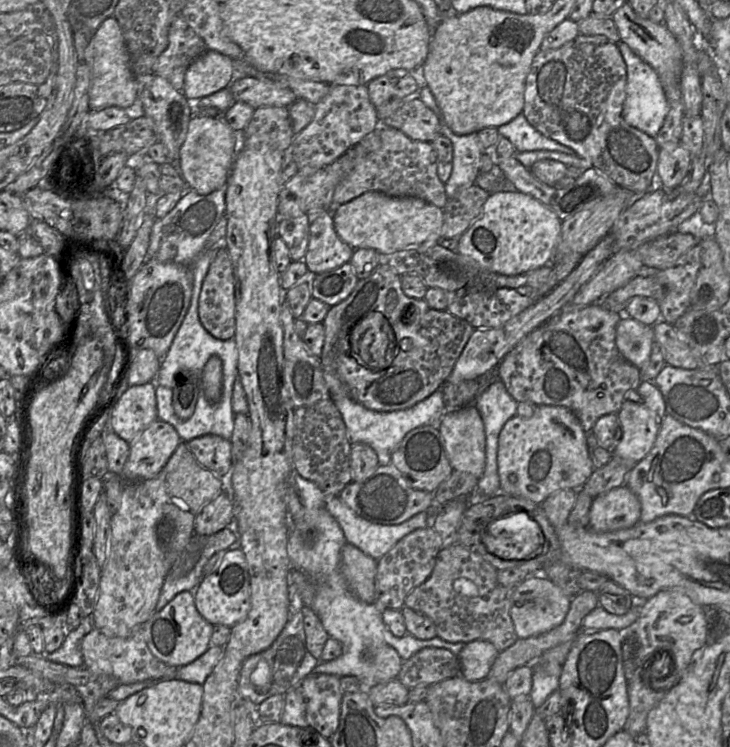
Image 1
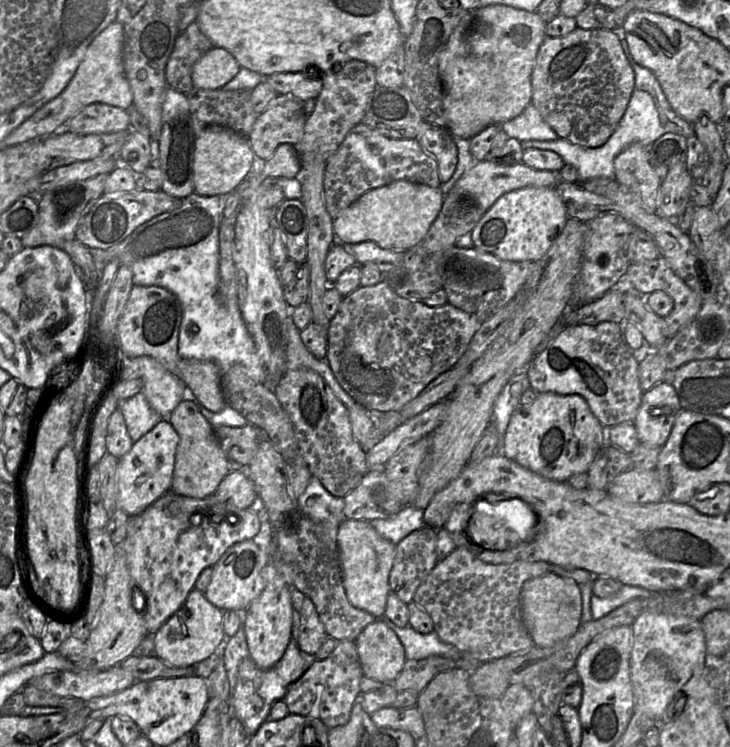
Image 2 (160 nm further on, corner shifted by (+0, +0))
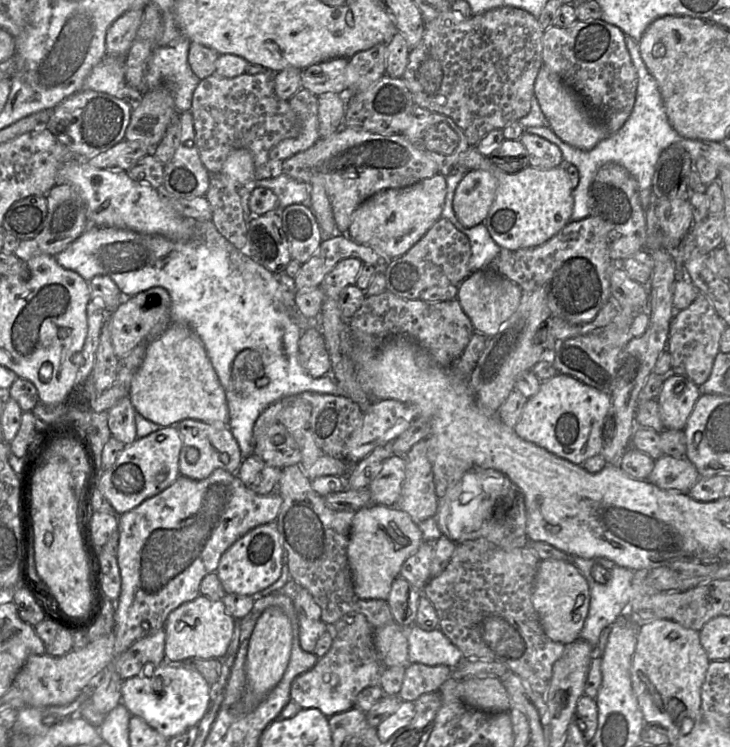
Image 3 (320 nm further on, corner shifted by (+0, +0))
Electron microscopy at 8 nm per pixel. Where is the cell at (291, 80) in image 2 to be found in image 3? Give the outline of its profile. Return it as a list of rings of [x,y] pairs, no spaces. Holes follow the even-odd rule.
[[[336,57],[311,65],[301,72],[301,85],[317,97],[327,92],[341,93],[346,89],[346,68],[349,58]]]

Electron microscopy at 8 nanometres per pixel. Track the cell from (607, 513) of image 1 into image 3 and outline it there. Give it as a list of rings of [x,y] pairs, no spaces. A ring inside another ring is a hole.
[[[663,455],[654,460],[654,467],[647,480],[663,490],[687,493],[699,477],[695,465],[685,456],[675,458]]]

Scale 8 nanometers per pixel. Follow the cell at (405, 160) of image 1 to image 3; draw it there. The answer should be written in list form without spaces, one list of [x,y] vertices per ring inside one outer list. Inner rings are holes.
[[[340,128],[327,138],[319,139],[309,149],[282,162],[283,173],[297,181],[323,184],[332,204],[337,233],[346,234],[354,211],[366,199],[390,188],[404,188],[439,173],[437,163],[417,149],[402,133],[384,135],[355,128]]]

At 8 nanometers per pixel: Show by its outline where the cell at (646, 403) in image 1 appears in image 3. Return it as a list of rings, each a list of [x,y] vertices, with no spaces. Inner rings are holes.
[[[676,374],[667,377],[656,398],[664,429],[683,430],[700,394],[691,380]]]

